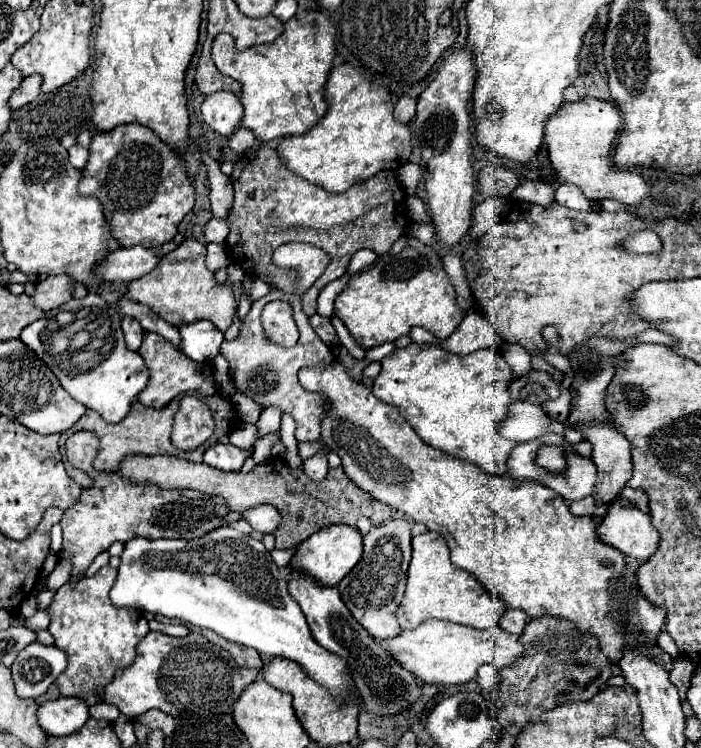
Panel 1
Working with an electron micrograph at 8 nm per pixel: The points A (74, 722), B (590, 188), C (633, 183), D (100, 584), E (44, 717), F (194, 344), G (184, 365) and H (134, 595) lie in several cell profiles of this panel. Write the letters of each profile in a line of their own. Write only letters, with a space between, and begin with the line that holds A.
A E
B C
D
F
G
H

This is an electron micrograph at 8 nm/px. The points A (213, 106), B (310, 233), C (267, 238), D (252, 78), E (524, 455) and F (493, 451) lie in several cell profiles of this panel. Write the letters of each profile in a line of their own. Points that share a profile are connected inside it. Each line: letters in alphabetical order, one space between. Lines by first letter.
A
B C
D
E
F

